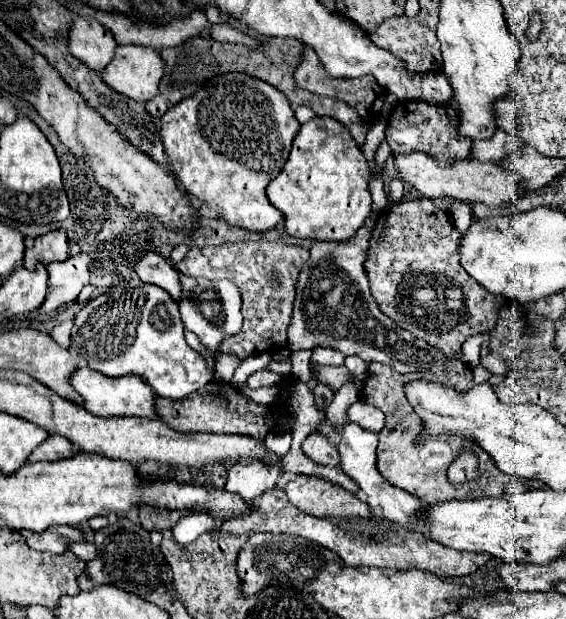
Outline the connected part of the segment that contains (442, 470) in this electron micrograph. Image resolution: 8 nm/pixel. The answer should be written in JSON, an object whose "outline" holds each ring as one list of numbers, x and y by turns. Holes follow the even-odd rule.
{"outline":[[383,370,381,374,371,374,365,380,365,390,367,390,367,404,377,406,385,414,385,428,379,432,379,446,377,446,377,470,379,474,393,486,403,488,405,492,417,496,425,504,441,504,449,500,465,500,465,498,483,498,483,496,503,496,505,486,511,482,511,476,501,472,493,458,489,454,481,454,471,446,471,438,461,438,461,436,451,436,451,434,439,434,439,436,427,436,423,432,423,420,415,414,411,404,407,402,405,396,405,382,417,380,415,374,397,374,395,370],[471,448,479,460,485,464,481,468,481,476,473,480,471,484,461,484,453,486,447,480,447,466,457,458,459,452]]}

